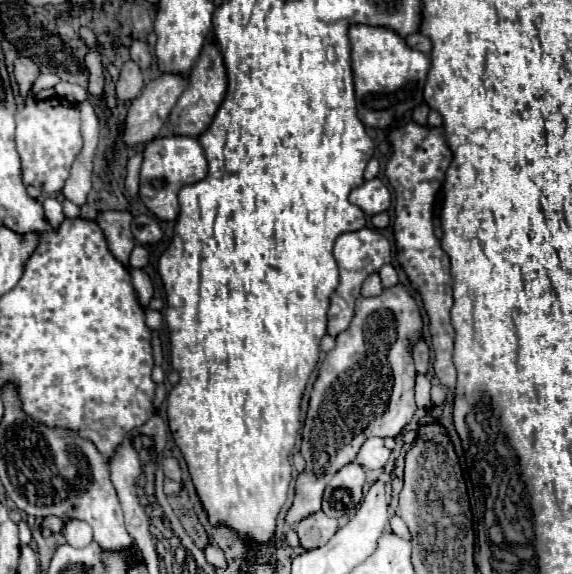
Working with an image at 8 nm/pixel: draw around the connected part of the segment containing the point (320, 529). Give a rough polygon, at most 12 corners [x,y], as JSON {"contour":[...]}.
{"contour":[[322,510],[296,524],[302,548],[324,546],[338,520]]}

